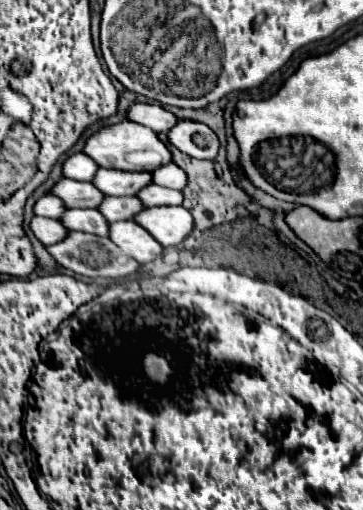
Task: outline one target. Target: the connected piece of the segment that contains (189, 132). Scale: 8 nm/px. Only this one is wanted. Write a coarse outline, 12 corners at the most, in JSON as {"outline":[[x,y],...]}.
{"outline":[[181,120],[169,142],[199,160],[213,160],[219,138],[209,126]]}

